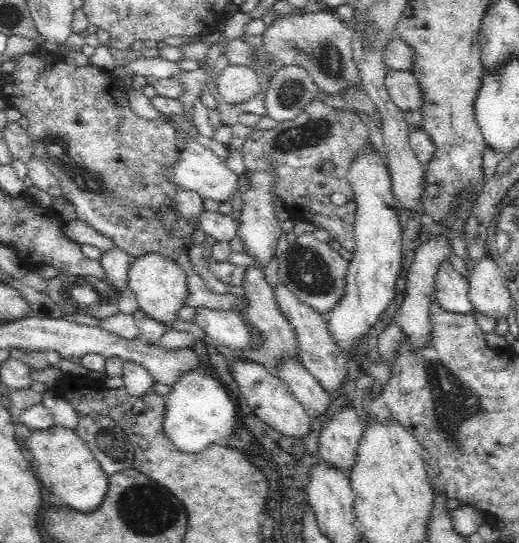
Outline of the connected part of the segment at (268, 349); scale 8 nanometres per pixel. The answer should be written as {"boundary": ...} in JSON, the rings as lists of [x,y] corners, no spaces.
{"boundary":[[[256,266],[244,267],[241,286],[244,288],[245,297],[248,298],[248,307],[245,309],[247,318],[253,323],[256,329],[261,331],[262,337],[265,339],[261,348],[256,351],[256,353],[251,352],[250,355],[248,355],[248,359],[257,361],[260,365],[273,371],[274,367],[276,367],[284,357],[298,356],[294,328],[288,324],[288,320],[286,320],[281,309],[278,307],[274,290],[266,282],[262,268]]]}

